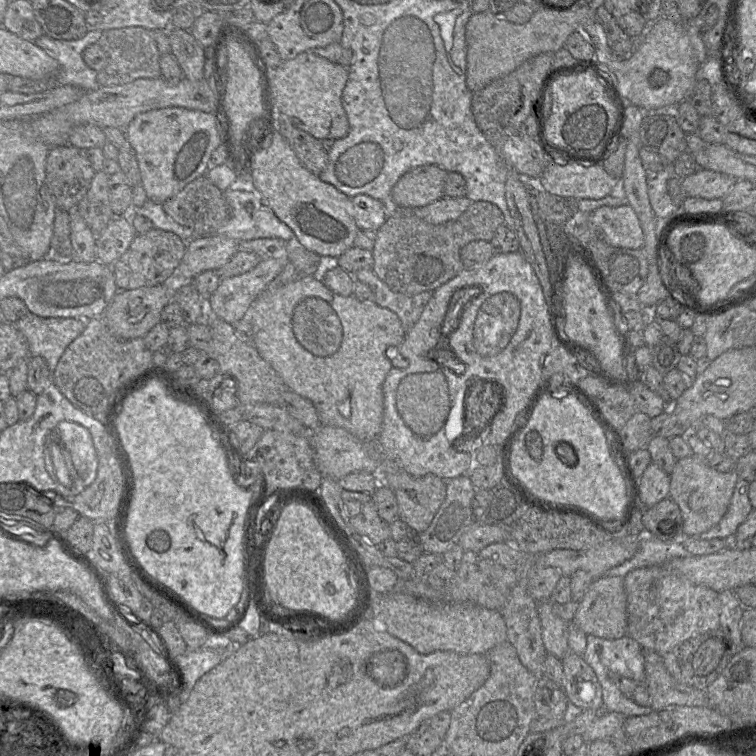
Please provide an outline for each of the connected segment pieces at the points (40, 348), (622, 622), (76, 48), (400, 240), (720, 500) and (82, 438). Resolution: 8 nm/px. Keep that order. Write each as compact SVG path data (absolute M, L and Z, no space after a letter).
M32 314L13 325L26 338L30 357L43 358L52 373L66 348L86 328L78 319L46 319Z
M607 575L595 578L579 602L572 622L585 635L609 640L619 639L627 635L628 620L624 578Z
M88 30L79 40L57 40L43 35L34 41L59 64L58 71L50 77L54 84L75 86L83 91L96 91L100 88L97 72L86 65L83 51L98 43L103 31Z
M474 201L456 219L442 224L432 224L413 212L414 208L391 211L376 231L372 271L392 290L416 295L433 292L464 270L460 252L468 243L484 240L490 242L496 229L504 223L501 210L488 201Z
M696 454L678 459L669 474L669 498L679 507L684 537L698 537L714 527L725 515L738 475L735 471L722 473L712 469L706 457Z
M62 421L56 427L56 436L70 453L78 475L84 474L89 486L98 469L98 456L89 430L74 422Z

